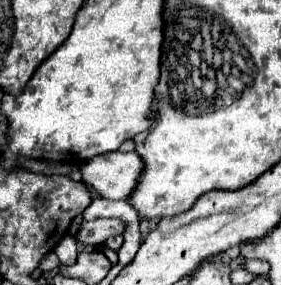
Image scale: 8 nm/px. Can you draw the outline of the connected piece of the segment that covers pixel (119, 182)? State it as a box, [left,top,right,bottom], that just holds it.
[82,152,144,200]

